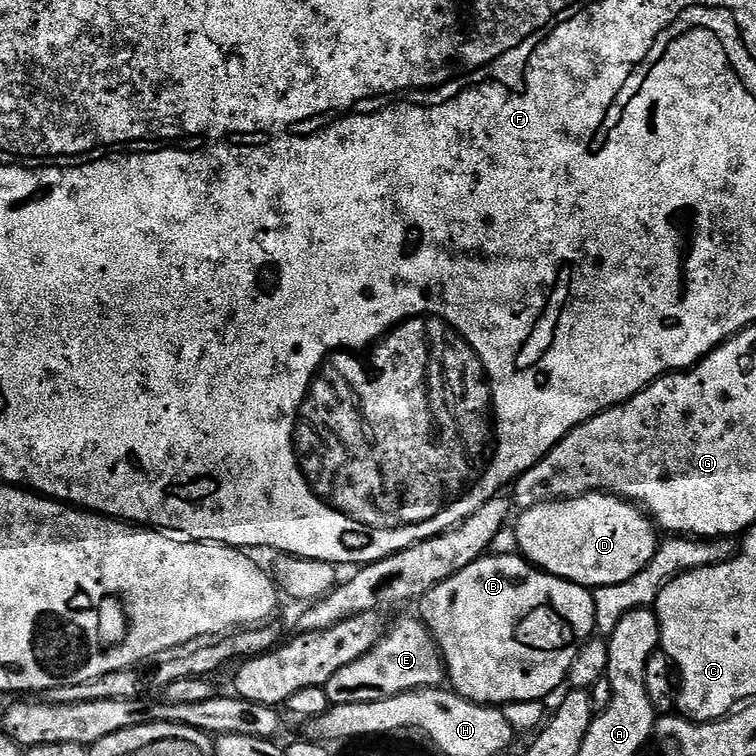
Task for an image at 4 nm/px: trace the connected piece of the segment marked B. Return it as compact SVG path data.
M512 553L510 555L486 554L471 563L470 566L463 567L460 574L444 579L442 583L427 592L423 599L418 602L420 608L419 617L427 625L432 637L440 648L444 658L446 676L451 689L464 699L475 704L487 704L489 706L507 706L516 702L536 701L548 698L552 692L556 691L567 681L570 666L576 661L577 654L584 644L593 637L596 629L596 603L593 602L592 592L577 583L572 583L566 579L543 572L535 565L529 564L523 556Z

